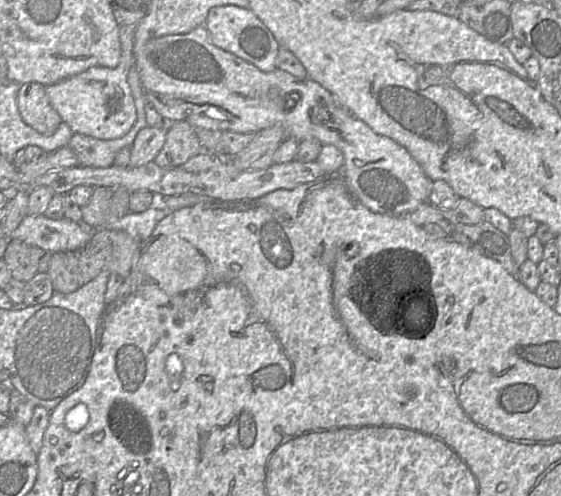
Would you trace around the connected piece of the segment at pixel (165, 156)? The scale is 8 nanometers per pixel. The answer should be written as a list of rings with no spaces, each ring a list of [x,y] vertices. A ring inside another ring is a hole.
[[[186,121],[166,123],[165,143],[153,160],[163,168],[174,168],[202,152],[195,128]]]

